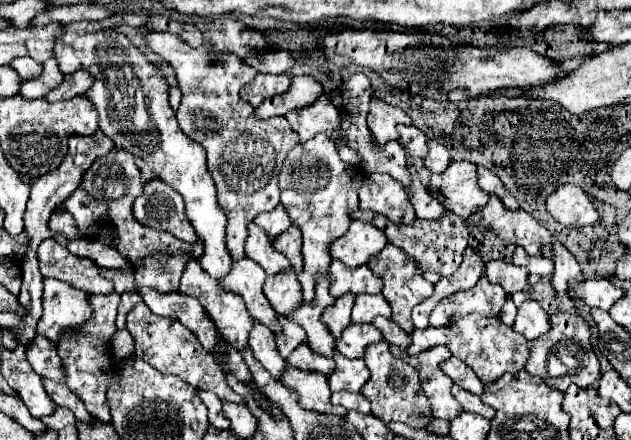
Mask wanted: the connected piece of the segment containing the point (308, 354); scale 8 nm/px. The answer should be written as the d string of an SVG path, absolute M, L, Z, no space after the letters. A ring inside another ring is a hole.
M309 345L297 347L297 349L289 355L287 363L289 363L291 367L303 369L303 371L323 373L325 377L329 377L329 371L333 371L333 359L325 359L325 357L313 353L313 351L309 349Z

